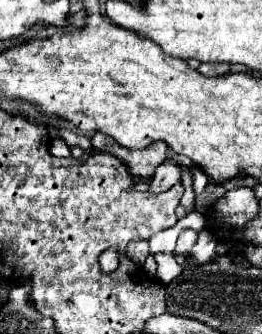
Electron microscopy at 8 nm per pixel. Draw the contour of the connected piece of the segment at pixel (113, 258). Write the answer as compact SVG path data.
M109 248L109 250L105 250L101 254L99 262L101 262L101 270L109 274L109 272L113 272L119 266L119 252L115 248Z

